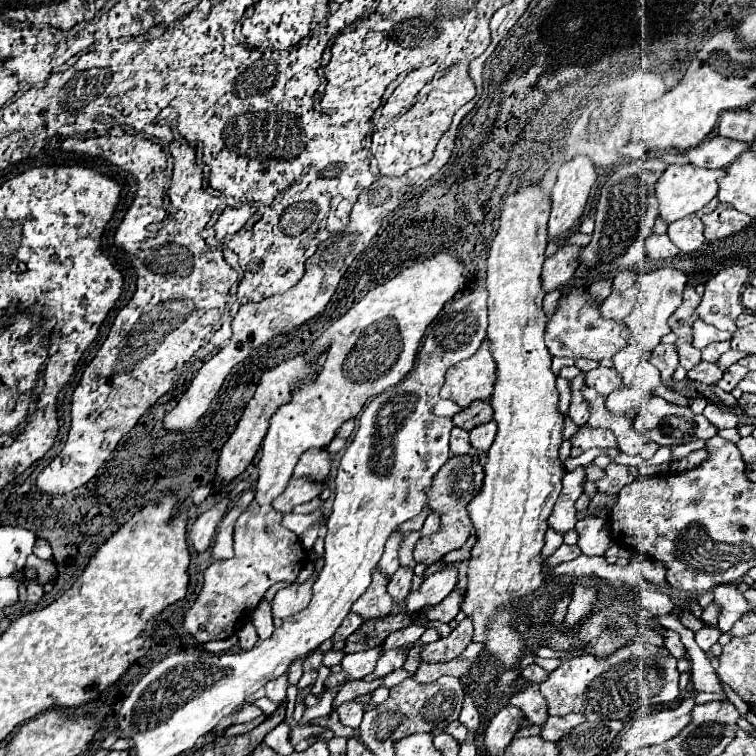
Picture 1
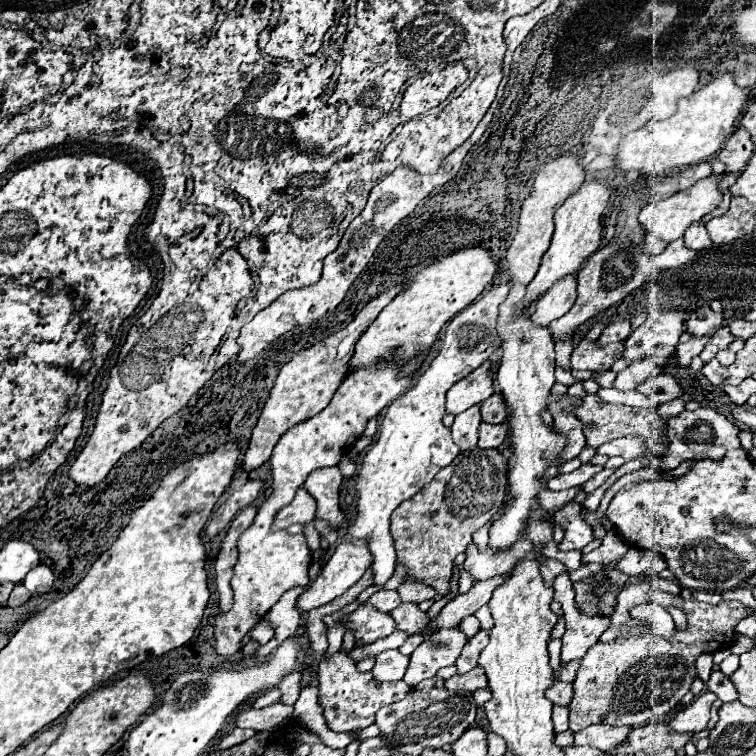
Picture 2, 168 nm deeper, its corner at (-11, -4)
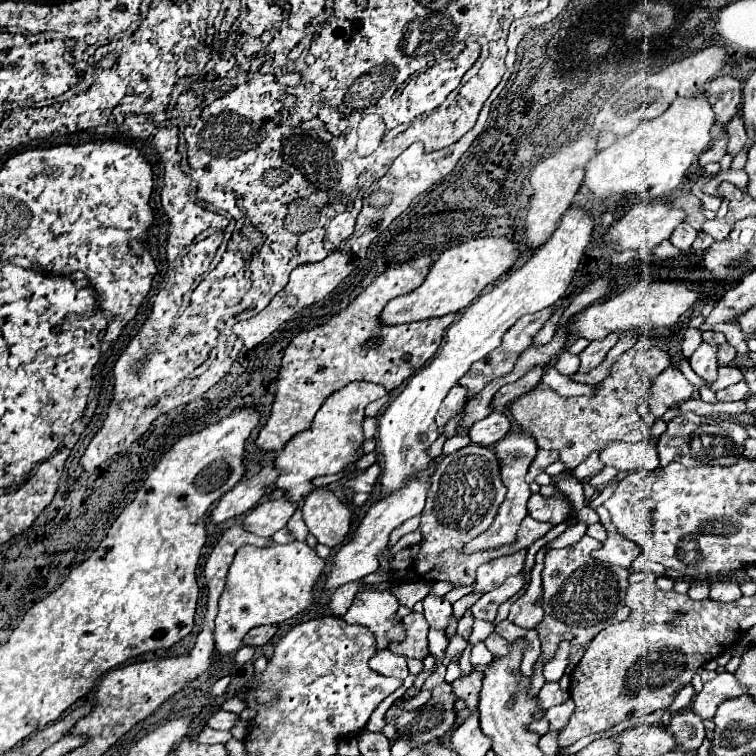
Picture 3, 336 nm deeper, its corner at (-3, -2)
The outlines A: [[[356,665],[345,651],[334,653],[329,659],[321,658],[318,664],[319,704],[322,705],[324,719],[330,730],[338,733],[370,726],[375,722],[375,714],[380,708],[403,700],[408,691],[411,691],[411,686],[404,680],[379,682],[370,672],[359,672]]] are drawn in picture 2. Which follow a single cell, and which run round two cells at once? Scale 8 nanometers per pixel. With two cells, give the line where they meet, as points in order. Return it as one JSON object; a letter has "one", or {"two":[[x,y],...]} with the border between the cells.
{"A":"one"}

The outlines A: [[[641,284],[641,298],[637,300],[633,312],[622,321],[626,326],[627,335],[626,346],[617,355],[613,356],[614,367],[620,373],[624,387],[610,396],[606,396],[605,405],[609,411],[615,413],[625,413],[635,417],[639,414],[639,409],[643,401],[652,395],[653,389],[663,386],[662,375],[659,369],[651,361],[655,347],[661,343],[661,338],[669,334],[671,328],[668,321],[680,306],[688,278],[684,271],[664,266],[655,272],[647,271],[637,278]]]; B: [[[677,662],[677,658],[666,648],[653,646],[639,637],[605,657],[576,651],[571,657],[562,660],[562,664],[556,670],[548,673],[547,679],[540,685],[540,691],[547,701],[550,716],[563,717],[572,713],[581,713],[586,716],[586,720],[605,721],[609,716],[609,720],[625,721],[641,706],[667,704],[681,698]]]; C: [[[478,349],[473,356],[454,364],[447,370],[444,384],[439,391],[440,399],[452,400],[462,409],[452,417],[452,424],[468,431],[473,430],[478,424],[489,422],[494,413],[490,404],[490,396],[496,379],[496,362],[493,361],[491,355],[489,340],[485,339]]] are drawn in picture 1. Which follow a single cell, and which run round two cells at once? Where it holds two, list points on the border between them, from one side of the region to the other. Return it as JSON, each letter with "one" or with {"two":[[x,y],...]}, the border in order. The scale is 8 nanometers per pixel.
{"A":"one","B":"one","C":{"two":[[489,401],[475,399],[462,409]]}}

